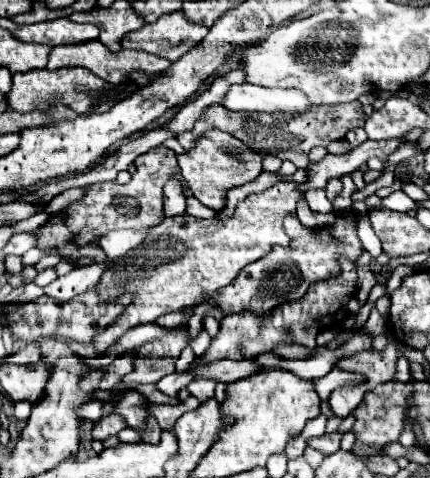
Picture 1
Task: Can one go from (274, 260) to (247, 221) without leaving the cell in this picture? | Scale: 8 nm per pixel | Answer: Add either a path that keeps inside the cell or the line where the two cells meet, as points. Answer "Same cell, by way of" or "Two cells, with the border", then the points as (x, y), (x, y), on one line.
Two cells, with the border (238, 277), (239, 273), (245, 268), (245, 265), (258, 261), (269, 253), (275, 245), (289, 245), (291, 238), (284, 232), (283, 221), (290, 214)

